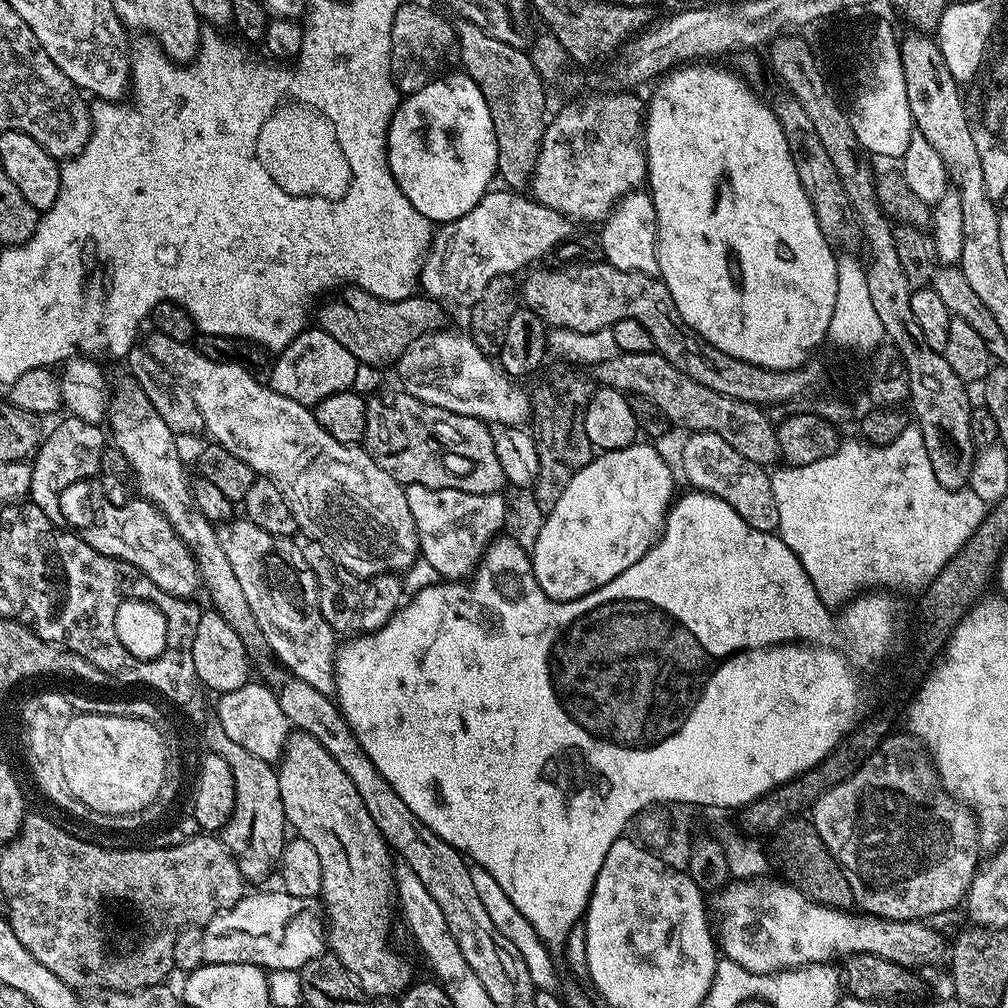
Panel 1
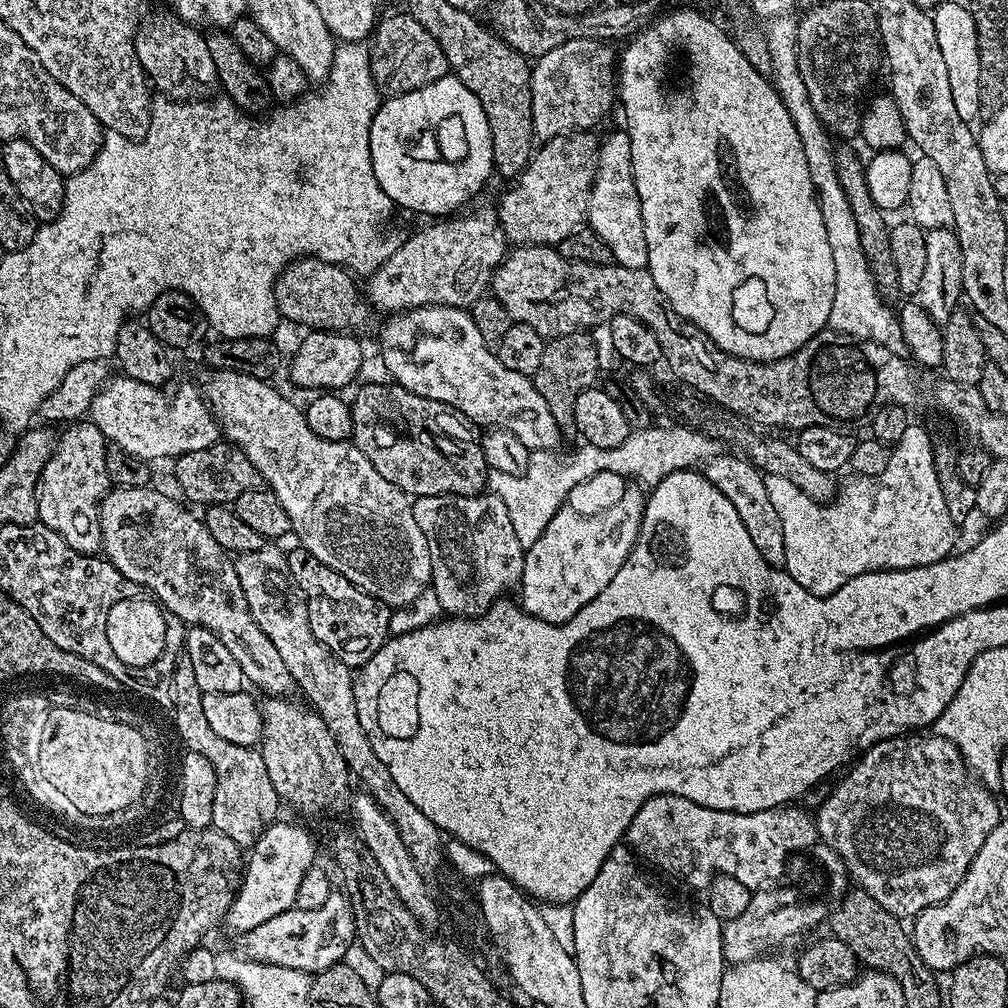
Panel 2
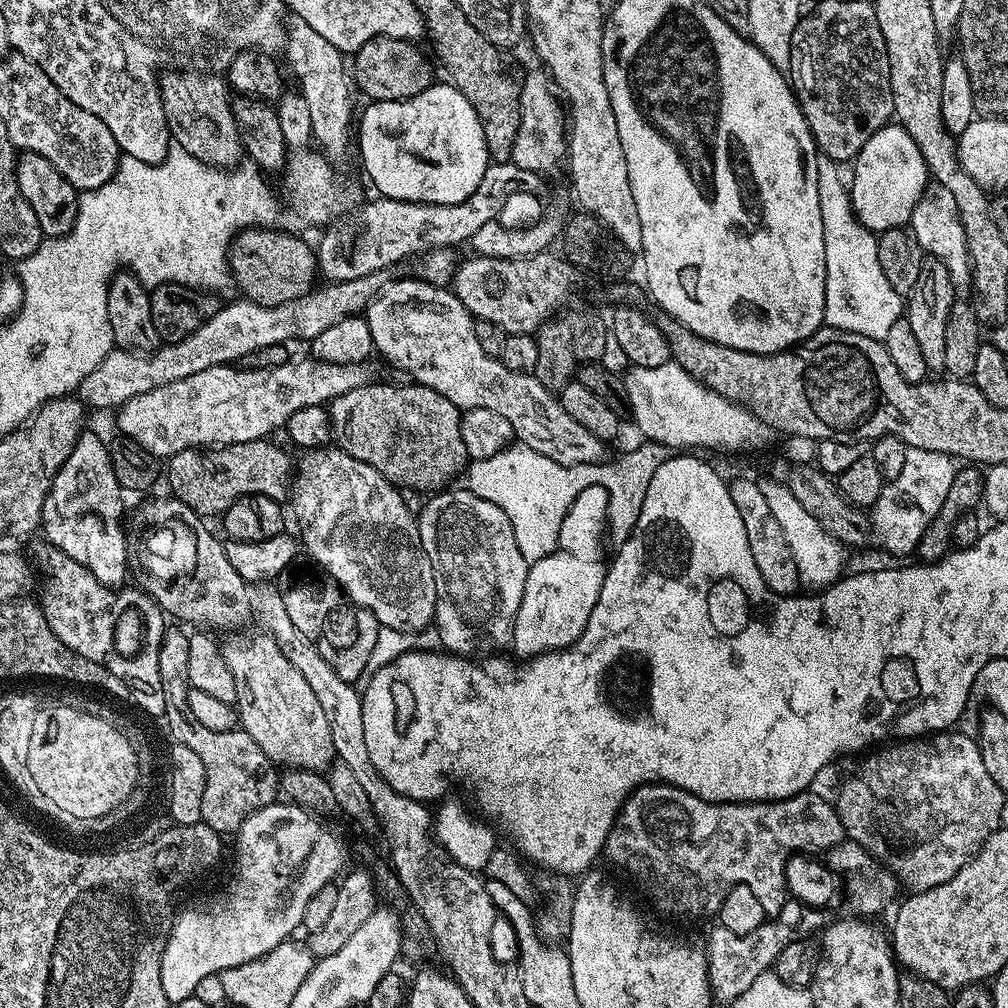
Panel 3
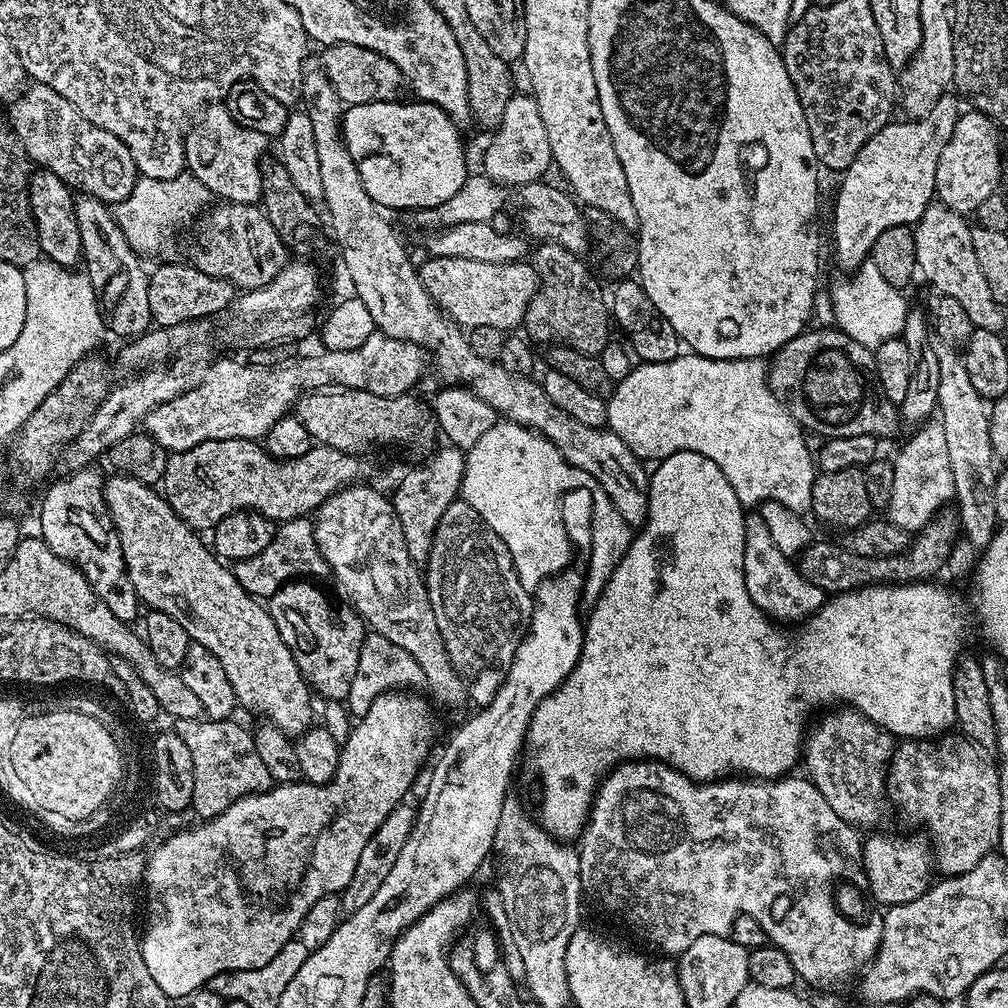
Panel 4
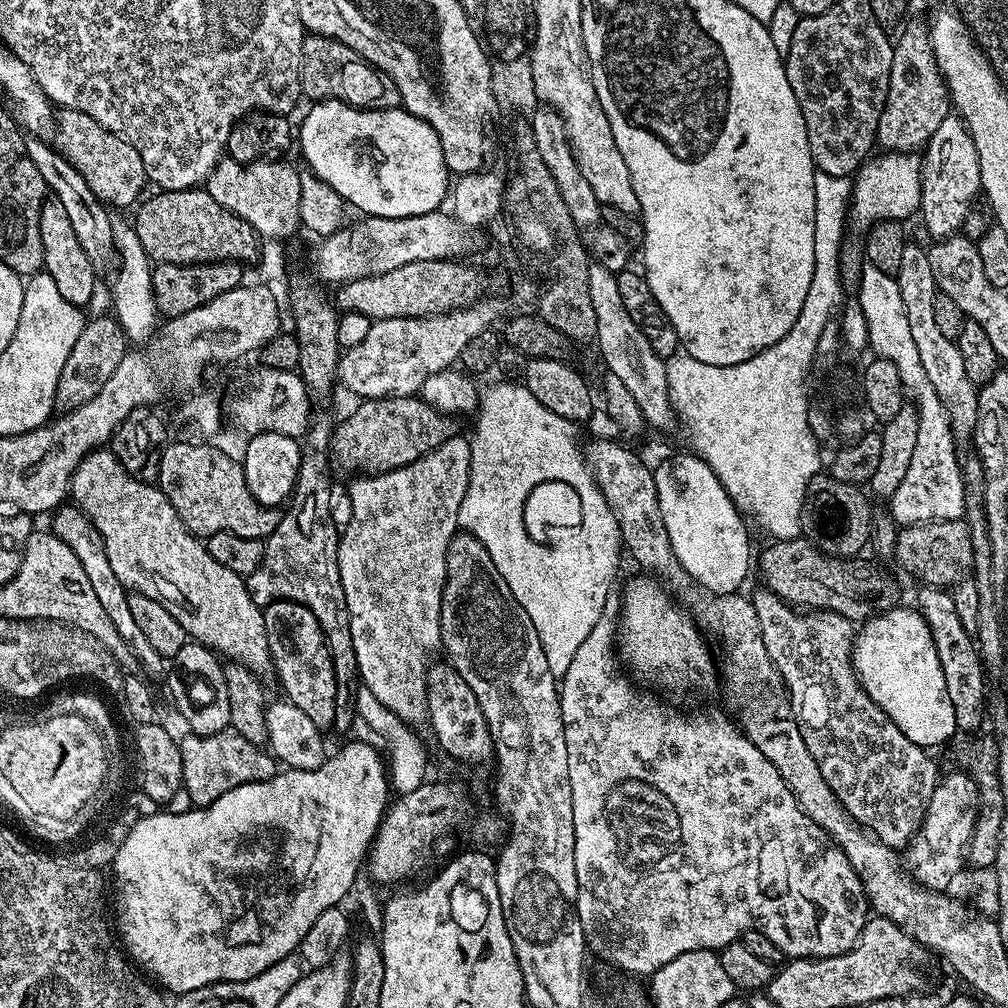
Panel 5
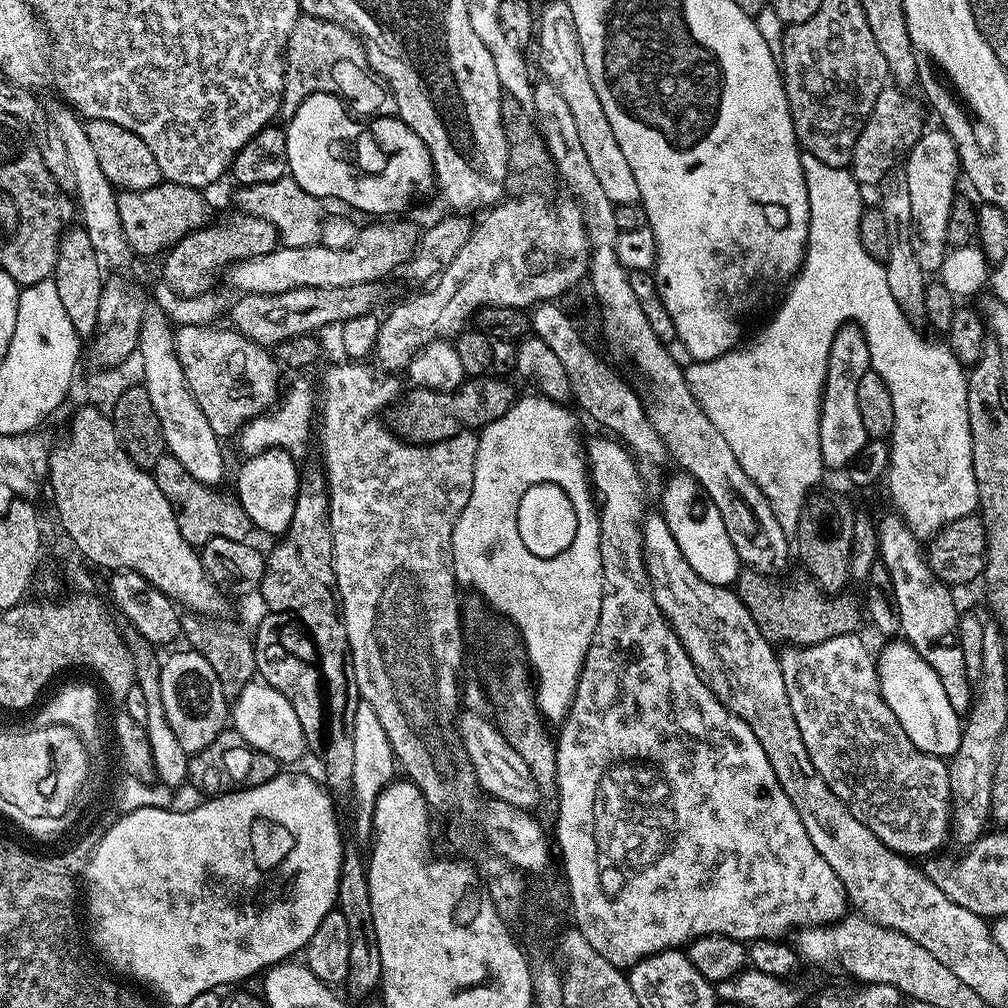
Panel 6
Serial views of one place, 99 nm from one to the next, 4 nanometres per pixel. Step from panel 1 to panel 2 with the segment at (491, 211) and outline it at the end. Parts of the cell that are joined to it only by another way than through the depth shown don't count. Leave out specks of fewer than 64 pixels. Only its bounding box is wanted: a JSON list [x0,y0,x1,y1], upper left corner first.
[366,216,506,314]

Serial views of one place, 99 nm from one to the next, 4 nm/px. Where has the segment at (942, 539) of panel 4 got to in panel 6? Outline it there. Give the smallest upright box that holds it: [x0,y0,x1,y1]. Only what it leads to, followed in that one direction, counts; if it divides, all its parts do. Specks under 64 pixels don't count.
[734,570,862,646]

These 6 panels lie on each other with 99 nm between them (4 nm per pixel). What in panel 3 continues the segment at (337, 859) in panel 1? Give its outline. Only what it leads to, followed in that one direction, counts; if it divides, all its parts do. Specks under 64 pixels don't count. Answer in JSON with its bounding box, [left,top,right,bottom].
[219,634,336,773]

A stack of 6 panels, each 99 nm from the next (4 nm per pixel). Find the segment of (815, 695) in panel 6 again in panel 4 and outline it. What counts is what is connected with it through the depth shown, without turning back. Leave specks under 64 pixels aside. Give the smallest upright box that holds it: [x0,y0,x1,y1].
[744,510,894,830]

